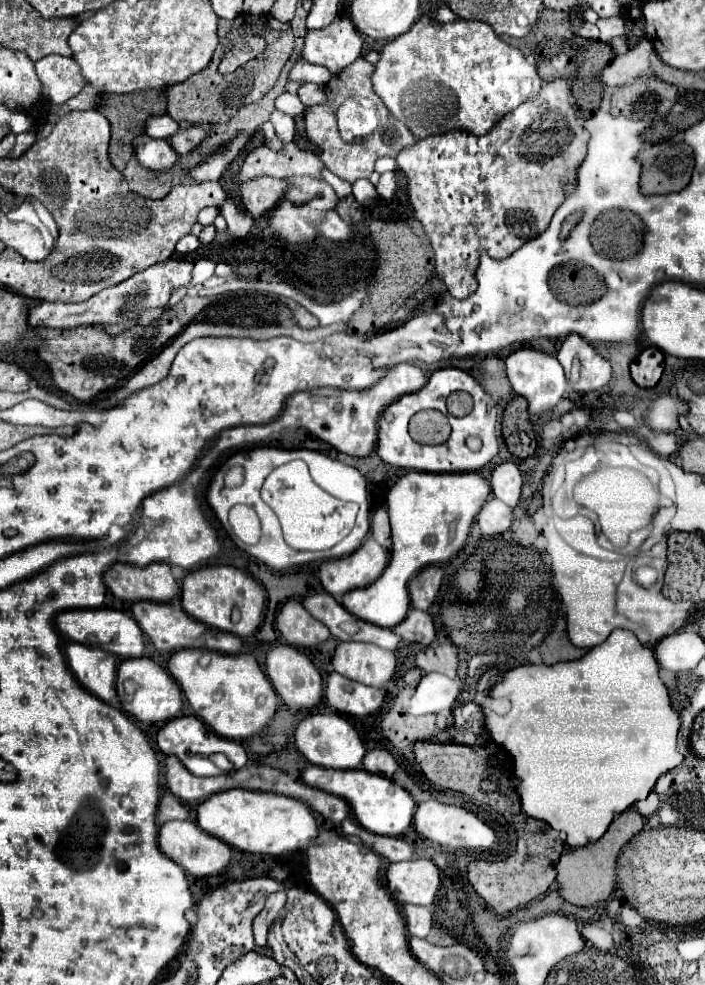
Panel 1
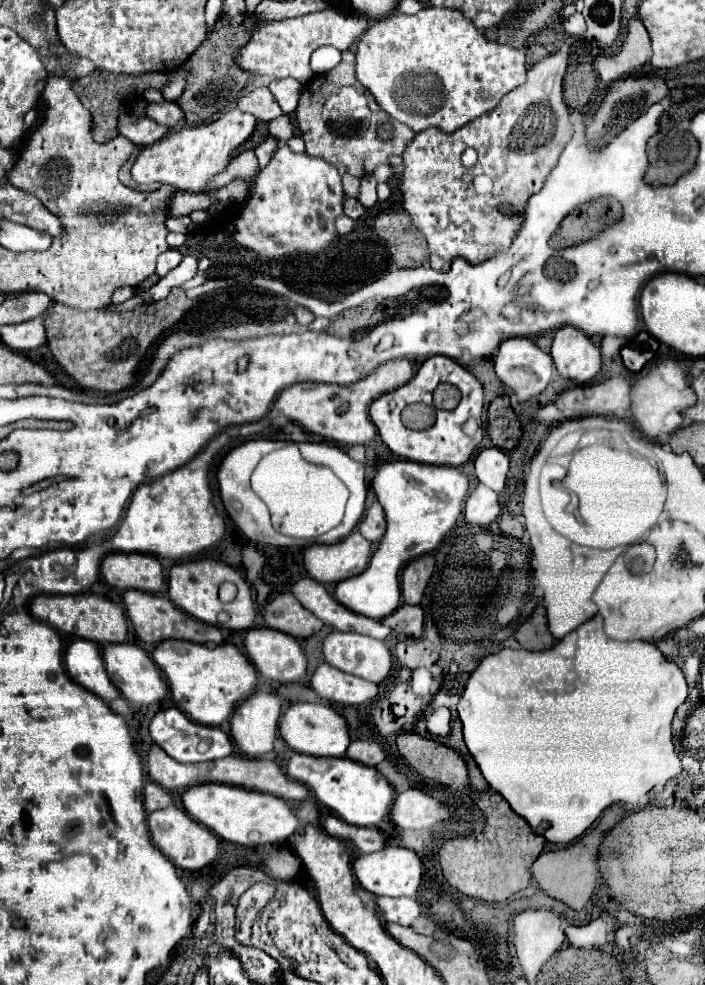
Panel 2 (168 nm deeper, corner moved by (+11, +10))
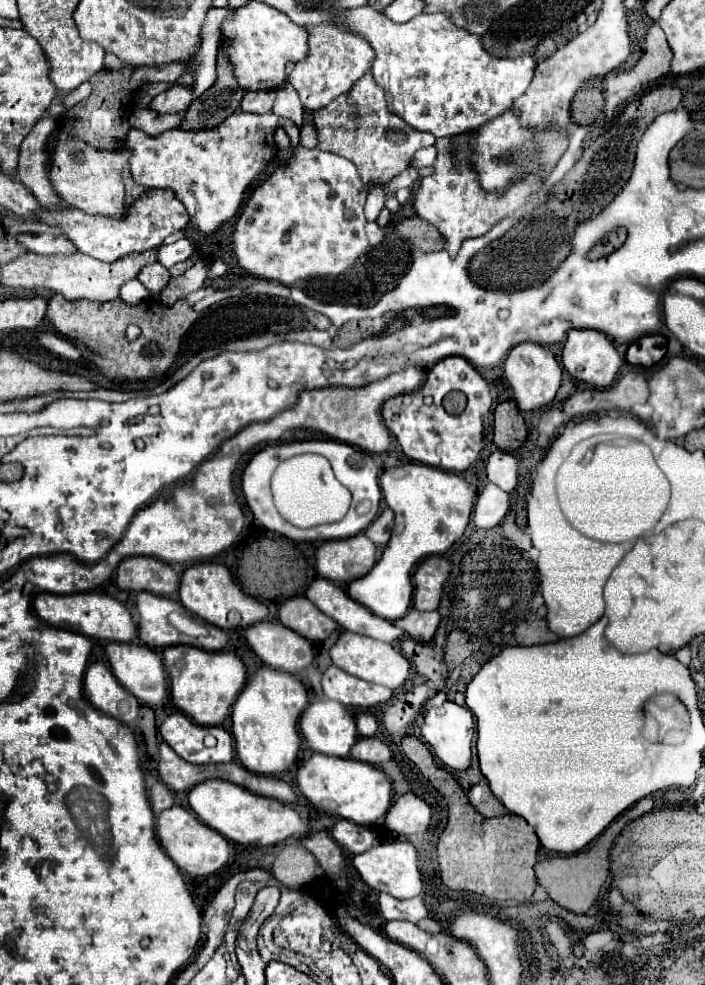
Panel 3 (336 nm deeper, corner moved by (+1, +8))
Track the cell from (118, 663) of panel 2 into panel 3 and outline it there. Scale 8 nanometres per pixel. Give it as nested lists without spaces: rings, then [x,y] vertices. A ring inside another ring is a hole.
[[[108,643],[106,655],[114,677],[122,683],[122,687],[134,693],[134,697],[138,697],[142,703],[154,707],[168,697],[168,677],[162,667],[162,659],[150,647],[136,645],[136,643]]]

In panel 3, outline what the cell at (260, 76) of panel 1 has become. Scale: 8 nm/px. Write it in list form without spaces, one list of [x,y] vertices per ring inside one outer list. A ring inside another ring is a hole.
[[[218,49],[216,57],[216,81],[214,85],[204,91],[198,99],[194,99],[182,119],[182,129],[186,131],[198,131],[198,129],[210,129],[222,123],[226,117],[230,117],[234,111],[238,111],[240,101],[244,97],[244,89],[236,83],[234,71],[230,63],[226,63],[226,55],[222,55],[222,49]]]

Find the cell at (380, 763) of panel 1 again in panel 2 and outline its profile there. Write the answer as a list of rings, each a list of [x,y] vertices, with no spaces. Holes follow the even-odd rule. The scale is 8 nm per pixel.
[[[352,741],[348,751],[346,751],[346,757],[354,759],[358,763],[374,767],[384,759],[384,751],[374,741]]]

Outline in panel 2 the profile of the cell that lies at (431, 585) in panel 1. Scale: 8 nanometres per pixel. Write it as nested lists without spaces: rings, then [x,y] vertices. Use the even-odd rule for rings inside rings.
[[[424,555],[418,559],[412,559],[404,571],[402,571],[402,597],[408,605],[420,605],[420,599],[424,595],[424,589],[432,577],[434,571],[434,557]]]

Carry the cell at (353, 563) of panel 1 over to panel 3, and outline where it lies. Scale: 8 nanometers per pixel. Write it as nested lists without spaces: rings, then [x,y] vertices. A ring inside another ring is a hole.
[[[364,535],[342,541],[326,541],[316,549],[316,569],[336,583],[352,583],[366,575],[376,563],[376,545]]]

